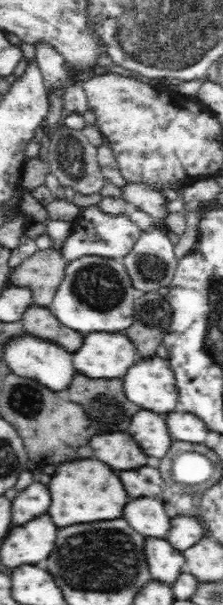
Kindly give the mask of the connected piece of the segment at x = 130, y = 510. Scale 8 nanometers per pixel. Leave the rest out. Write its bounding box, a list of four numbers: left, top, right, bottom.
[125,498,171,539]

